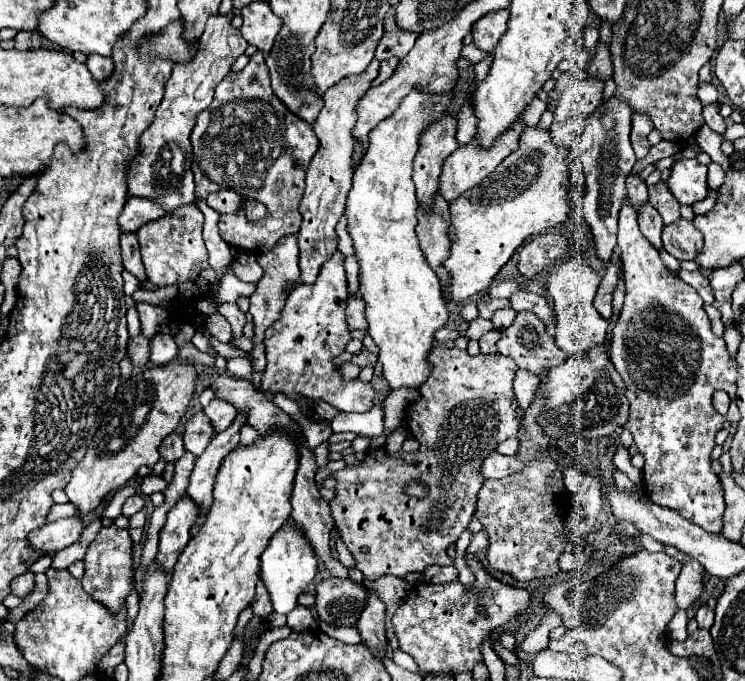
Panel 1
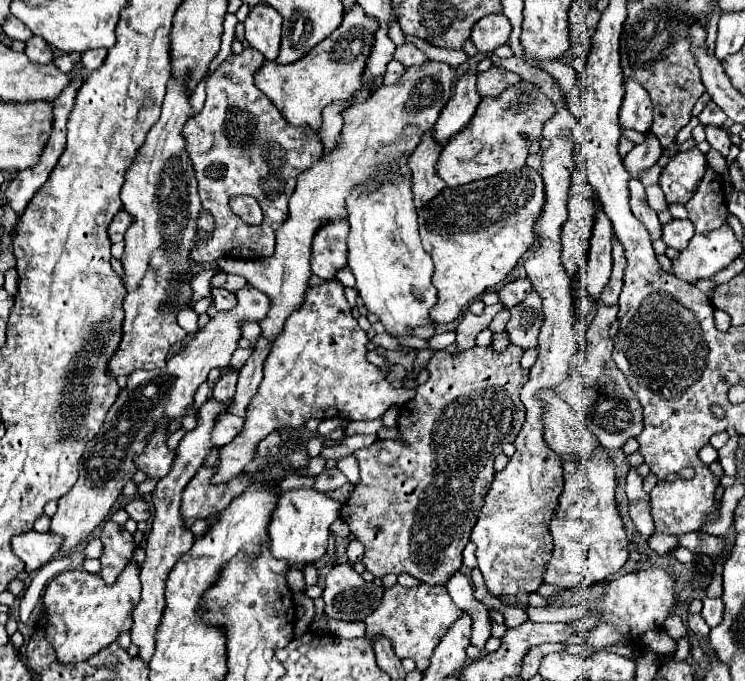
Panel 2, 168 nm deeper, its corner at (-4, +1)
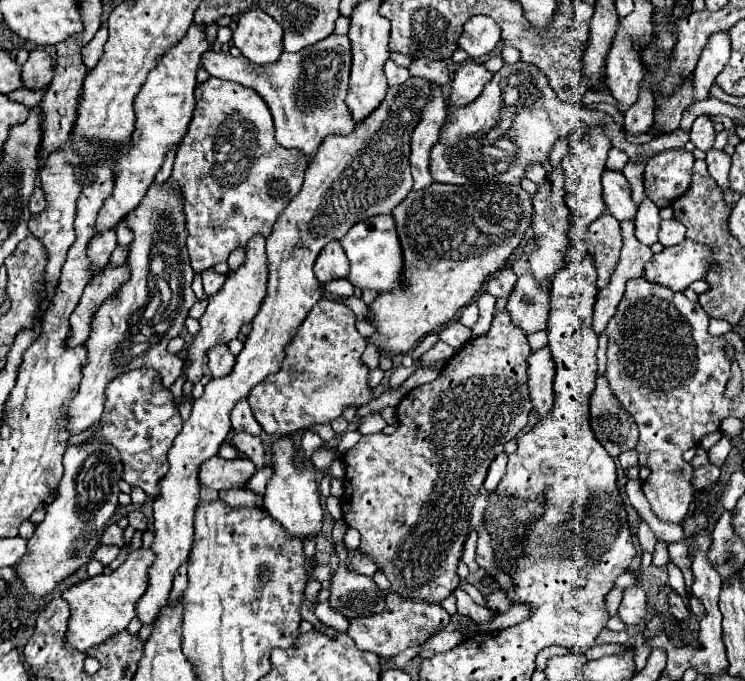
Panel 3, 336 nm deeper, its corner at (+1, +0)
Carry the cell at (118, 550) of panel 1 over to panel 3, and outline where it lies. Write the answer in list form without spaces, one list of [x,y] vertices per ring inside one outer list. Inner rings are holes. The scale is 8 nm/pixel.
[[[110,523],[108,529],[102,535],[102,543],[104,545],[116,545],[116,547],[124,545],[124,533],[122,533],[122,529],[116,523]]]

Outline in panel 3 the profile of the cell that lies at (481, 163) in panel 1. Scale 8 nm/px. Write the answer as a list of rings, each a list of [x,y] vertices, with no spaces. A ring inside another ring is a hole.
[[[514,63],[504,65],[494,77],[484,85],[484,91],[478,99],[468,103],[462,109],[452,109],[446,117],[446,123],[440,131],[440,141],[430,151],[430,175],[436,183],[454,183],[454,185],[466,185],[466,183],[520,183],[524,177],[524,167],[530,161],[542,163],[558,137],[568,135],[578,127],[578,115],[576,105],[562,103],[552,87],[548,85],[546,75],[536,69],[532,63]]]

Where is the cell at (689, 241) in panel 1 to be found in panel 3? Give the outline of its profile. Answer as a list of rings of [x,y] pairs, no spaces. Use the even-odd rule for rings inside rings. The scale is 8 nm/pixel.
[[[676,219],[662,221],[662,227],[660,227],[660,239],[658,239],[658,241],[660,241],[664,247],[678,245],[684,237],[686,237],[686,227],[680,225]]]

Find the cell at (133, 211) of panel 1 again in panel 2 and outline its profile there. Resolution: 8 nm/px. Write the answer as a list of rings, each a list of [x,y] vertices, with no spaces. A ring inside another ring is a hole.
[[[119,210],[115,214],[115,218],[113,218],[113,222],[109,224],[109,240],[111,242],[121,242],[123,240],[123,234],[129,228],[131,222],[133,222],[133,218],[125,210]]]

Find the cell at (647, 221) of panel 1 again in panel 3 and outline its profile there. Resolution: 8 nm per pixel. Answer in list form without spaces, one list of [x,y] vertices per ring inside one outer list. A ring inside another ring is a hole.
[[[604,171],[602,173],[602,185],[604,185],[604,205],[610,215],[614,215],[620,223],[622,221],[634,221],[638,205],[632,203],[632,189],[628,179],[620,171]]]

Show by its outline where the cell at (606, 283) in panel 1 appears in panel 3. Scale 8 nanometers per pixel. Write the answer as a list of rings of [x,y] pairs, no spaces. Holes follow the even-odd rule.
[[[608,213],[600,215],[600,219],[596,219],[596,223],[592,223],[592,227],[588,229],[586,247],[596,261],[598,287],[602,289],[610,283],[610,277],[620,259],[620,251],[622,251],[620,223],[612,219],[612,215]]]

